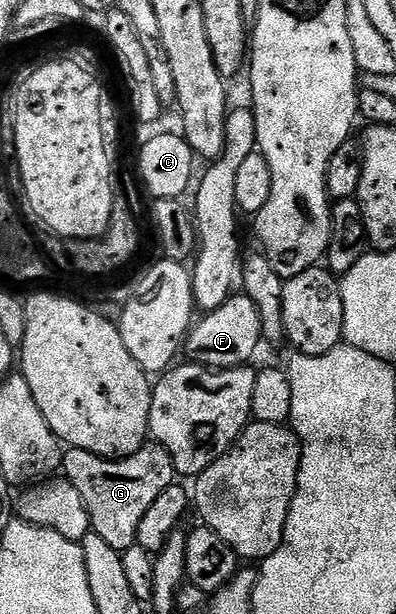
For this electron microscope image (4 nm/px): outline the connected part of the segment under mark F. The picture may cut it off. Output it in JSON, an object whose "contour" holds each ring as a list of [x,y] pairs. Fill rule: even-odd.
{"contour":[[[234,294],[227,302],[223,302],[223,306],[214,312],[204,313],[190,327],[183,352],[189,355],[186,357],[192,363],[202,364],[205,368],[239,368],[250,363],[249,359],[256,354],[260,344],[263,344],[263,337],[255,302],[251,302],[251,298],[244,294]]]}

